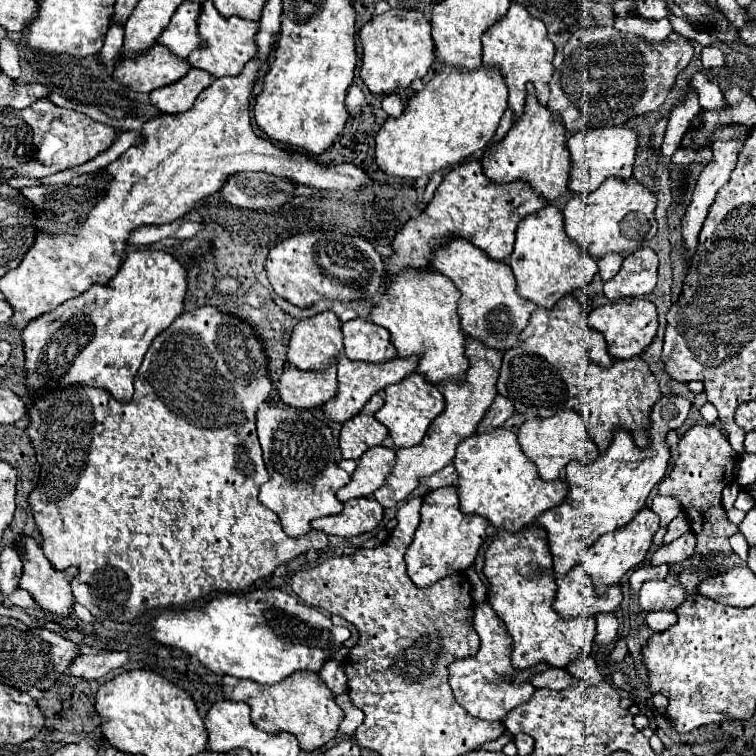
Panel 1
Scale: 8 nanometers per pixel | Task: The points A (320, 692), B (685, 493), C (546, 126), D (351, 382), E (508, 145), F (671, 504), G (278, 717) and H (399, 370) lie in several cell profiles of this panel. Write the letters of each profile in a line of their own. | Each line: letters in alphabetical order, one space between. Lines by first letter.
A G
B
C E
D H
F

